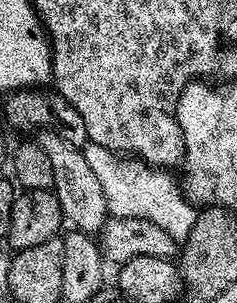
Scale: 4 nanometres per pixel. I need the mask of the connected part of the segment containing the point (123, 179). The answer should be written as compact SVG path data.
M87 142L82 150L90 169L94 169L94 177L98 177L102 185L102 193L106 193L108 210L115 218L145 219L165 231L173 241L182 241L190 233L190 229L194 229L197 208L188 202L177 180L175 183L168 176L171 174L158 172L143 161L121 157L97 143Z

